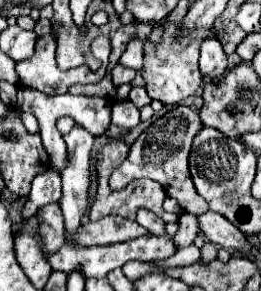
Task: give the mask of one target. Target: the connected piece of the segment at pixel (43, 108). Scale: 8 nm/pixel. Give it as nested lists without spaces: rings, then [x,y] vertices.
[[[22,87],[18,89],[18,101],[16,101],[16,109],[18,111],[26,111],[26,113],[32,113],[38,123],[40,123],[40,135],[42,135],[42,141],[44,141],[44,149],[48,154],[49,164],[54,167],[59,173],[65,167],[67,147],[64,140],[61,140],[61,134],[57,131],[56,121],[60,117],[72,117],[76,123],[84,125],[84,129],[88,129],[92,135],[102,135],[108,125],[110,125],[110,103],[100,99],[100,97],[84,97],[84,95],[70,95],[70,93],[64,93],[64,95],[42,95],[42,91],[34,91],[32,87]]]

